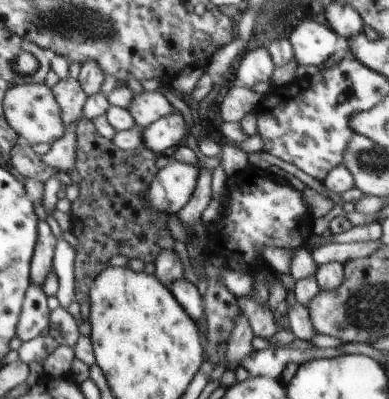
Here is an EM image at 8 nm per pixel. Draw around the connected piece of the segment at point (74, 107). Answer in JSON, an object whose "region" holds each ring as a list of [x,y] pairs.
{"region":[[[71,77],[61,79],[54,87],[51,87],[51,91],[60,105],[60,115],[65,127],[72,125],[76,119],[80,120],[84,103],[88,99],[80,82]]]}

